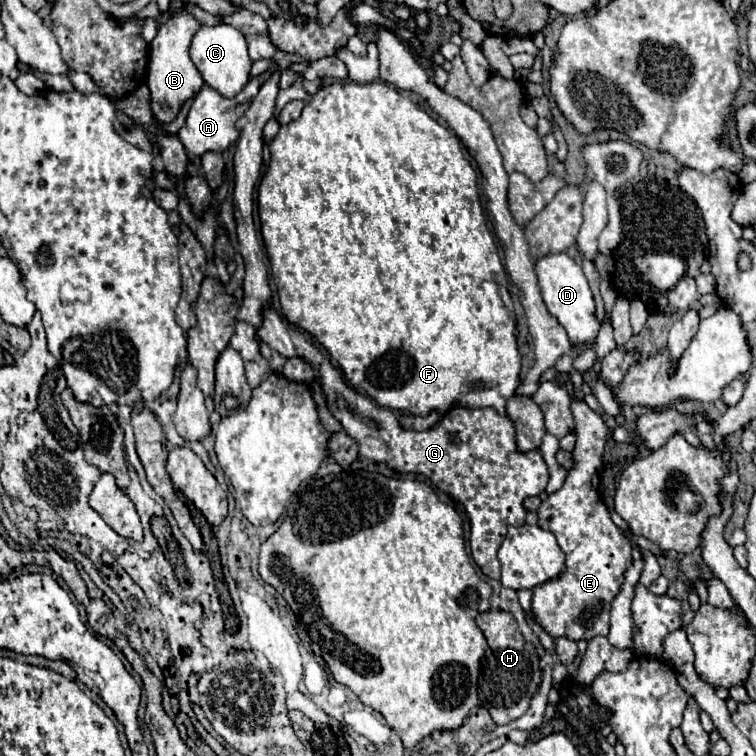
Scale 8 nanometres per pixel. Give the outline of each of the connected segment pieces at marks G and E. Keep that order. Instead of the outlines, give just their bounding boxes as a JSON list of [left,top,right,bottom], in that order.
[[257,306,549,580],[533,372,633,640]]

